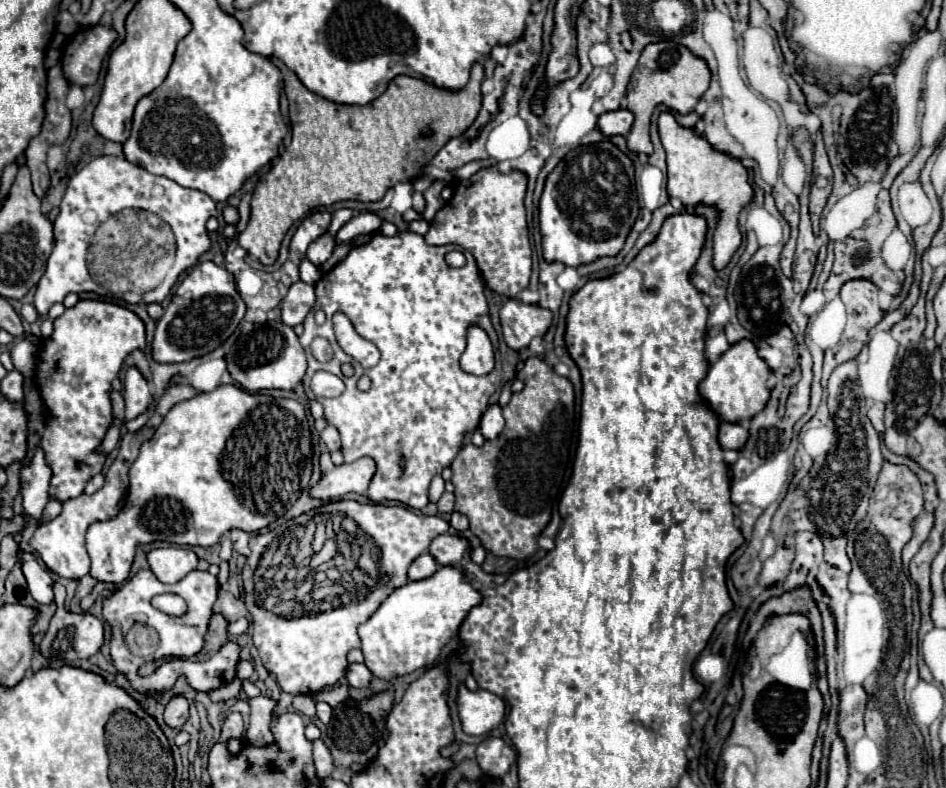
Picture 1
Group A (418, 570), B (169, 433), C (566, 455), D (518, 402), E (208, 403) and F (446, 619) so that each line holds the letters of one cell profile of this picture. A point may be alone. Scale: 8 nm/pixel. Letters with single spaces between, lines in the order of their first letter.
A
B E
C D
F

